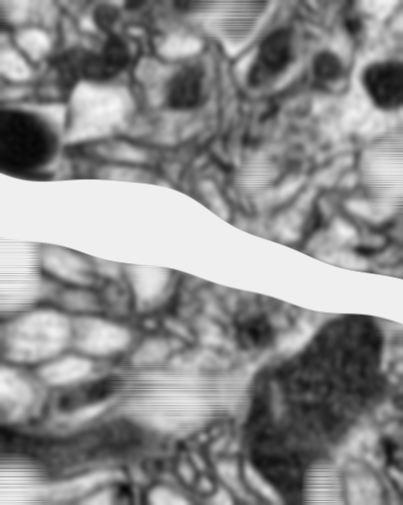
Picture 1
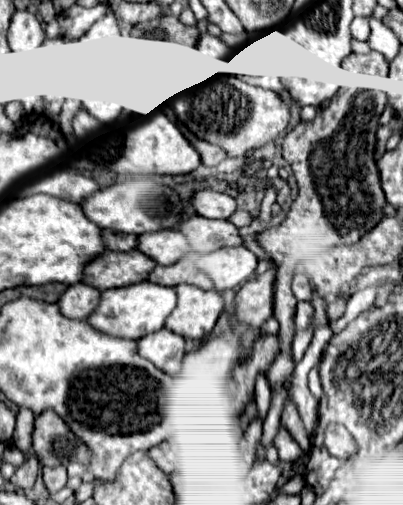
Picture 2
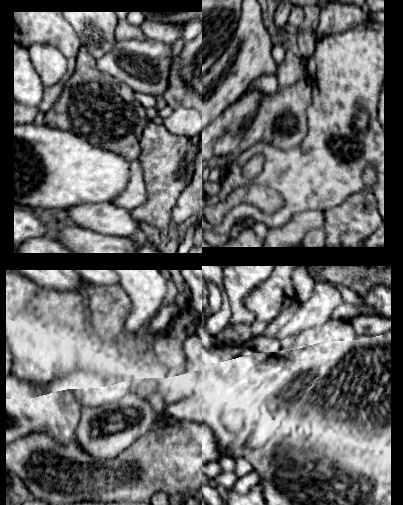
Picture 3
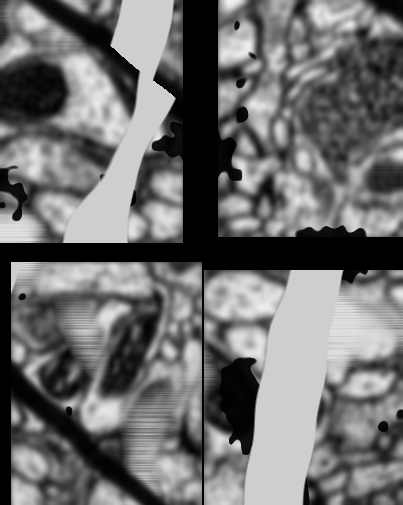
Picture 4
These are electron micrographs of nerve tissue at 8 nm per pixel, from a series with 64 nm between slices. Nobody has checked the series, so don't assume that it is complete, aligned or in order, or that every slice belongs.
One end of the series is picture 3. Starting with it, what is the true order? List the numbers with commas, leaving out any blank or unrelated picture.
3, 1, 4, 2

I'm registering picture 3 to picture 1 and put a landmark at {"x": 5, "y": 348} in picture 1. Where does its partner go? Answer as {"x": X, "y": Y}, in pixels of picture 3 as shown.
{"x": 20, "y": 361}

